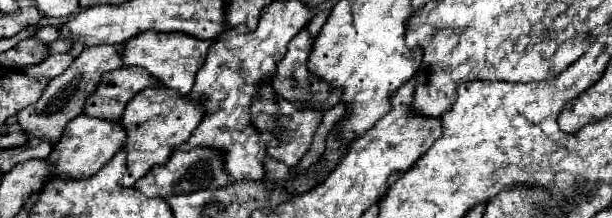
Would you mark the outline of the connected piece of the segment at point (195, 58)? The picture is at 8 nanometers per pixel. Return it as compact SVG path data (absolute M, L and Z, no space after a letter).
M143 32L125 42L125 48L121 50L121 60L123 66L139 66L147 70L159 82L159 86L167 86L181 94L189 94L199 68L205 64L207 50L211 44L211 40L199 40L183 32Z

